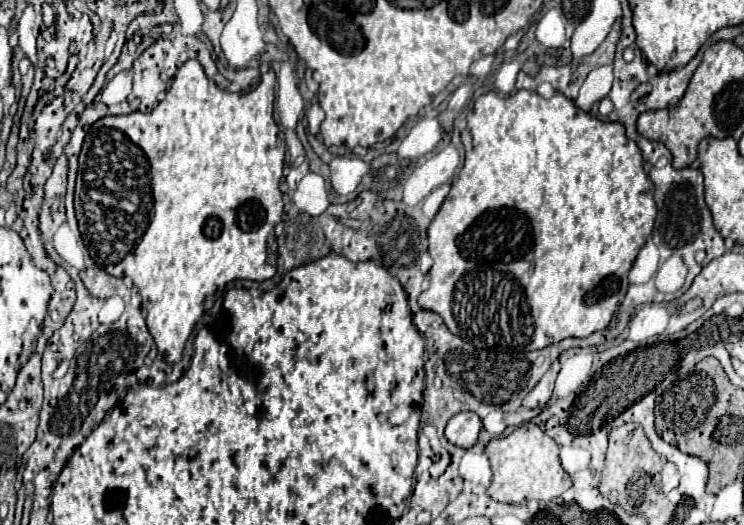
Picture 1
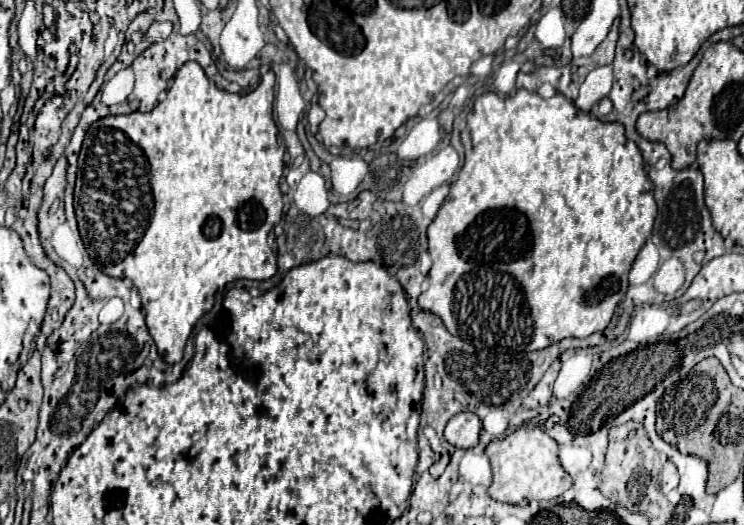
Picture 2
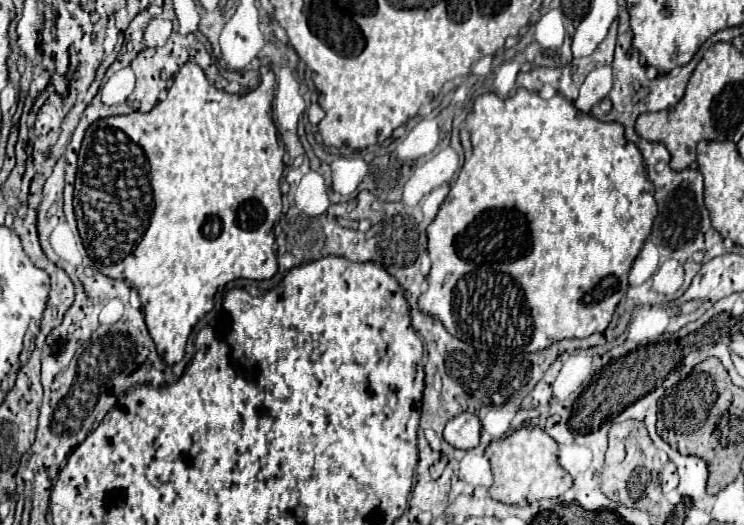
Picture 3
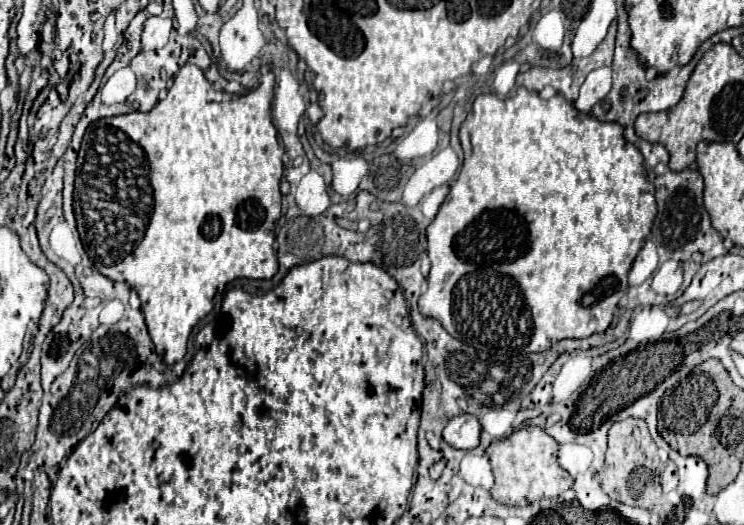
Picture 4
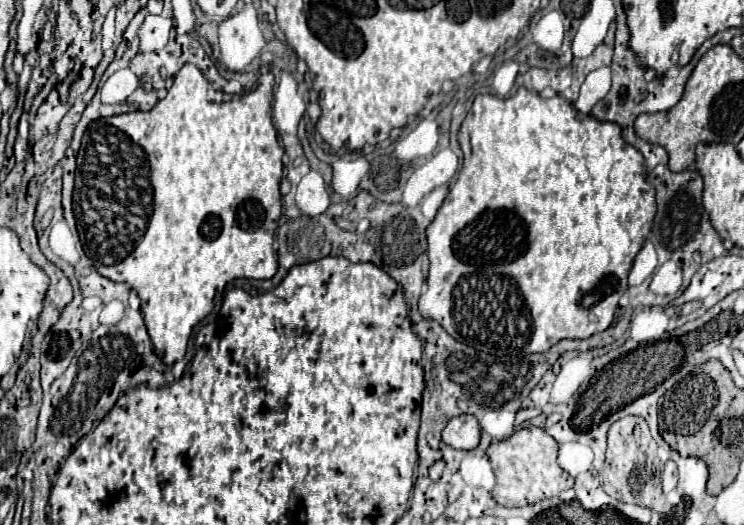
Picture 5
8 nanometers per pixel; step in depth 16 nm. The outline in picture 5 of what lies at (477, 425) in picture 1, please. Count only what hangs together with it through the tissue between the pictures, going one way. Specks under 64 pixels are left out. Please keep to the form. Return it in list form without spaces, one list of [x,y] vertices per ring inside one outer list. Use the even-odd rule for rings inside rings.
[[[460,414],[452,418],[442,432],[442,440],[452,448],[460,448],[460,450],[476,448],[480,442],[480,424],[476,416]]]

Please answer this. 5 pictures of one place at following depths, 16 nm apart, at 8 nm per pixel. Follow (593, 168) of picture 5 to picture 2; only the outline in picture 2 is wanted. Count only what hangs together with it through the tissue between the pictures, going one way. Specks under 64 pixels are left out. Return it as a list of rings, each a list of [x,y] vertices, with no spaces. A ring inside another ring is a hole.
[[[518,90],[512,96],[498,96],[496,92],[486,92],[474,100],[474,108],[466,118],[466,128],[462,130],[462,146],[466,150],[464,166],[450,188],[450,194],[442,202],[436,218],[428,226],[428,254],[432,258],[432,268],[428,274],[428,290],[418,298],[418,306],[426,312],[438,314],[446,328],[460,336],[462,340],[474,344],[480,350],[494,350],[502,354],[518,354],[542,350],[564,338],[586,338],[598,330],[604,330],[618,304],[628,290],[628,272],[636,260],[640,248],[652,232],[656,218],[656,202],[652,192],[654,184],[648,180],[644,170],[644,160],[638,146],[624,136],[624,126],[620,122],[600,122],[590,112],[580,112],[572,100],[562,94],[552,98],[542,98],[536,92]]]

